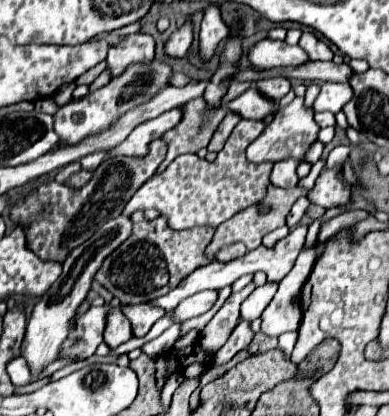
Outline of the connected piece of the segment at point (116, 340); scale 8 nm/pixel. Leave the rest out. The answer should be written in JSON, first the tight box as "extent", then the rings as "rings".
{"extent":[104,308,132,350],"rings":[[[110,308],[106,314],[106,328],[104,328],[104,342],[114,350],[116,346],[124,344],[132,338],[132,328],[126,316],[118,308]]]}

